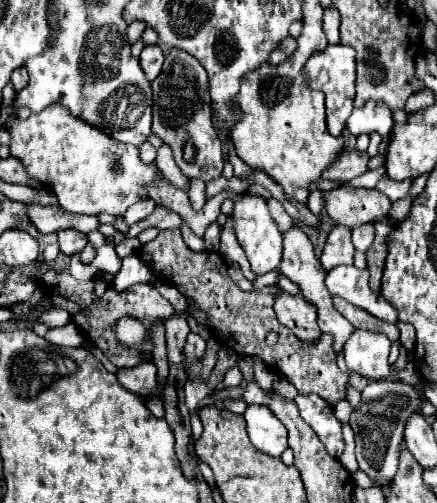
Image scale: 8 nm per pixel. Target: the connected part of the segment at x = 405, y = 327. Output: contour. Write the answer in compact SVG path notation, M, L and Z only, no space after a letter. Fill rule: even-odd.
M396 322L396 326L400 328L400 342L406 350L414 350L414 338L416 338L416 330L408 324L408 322Z

